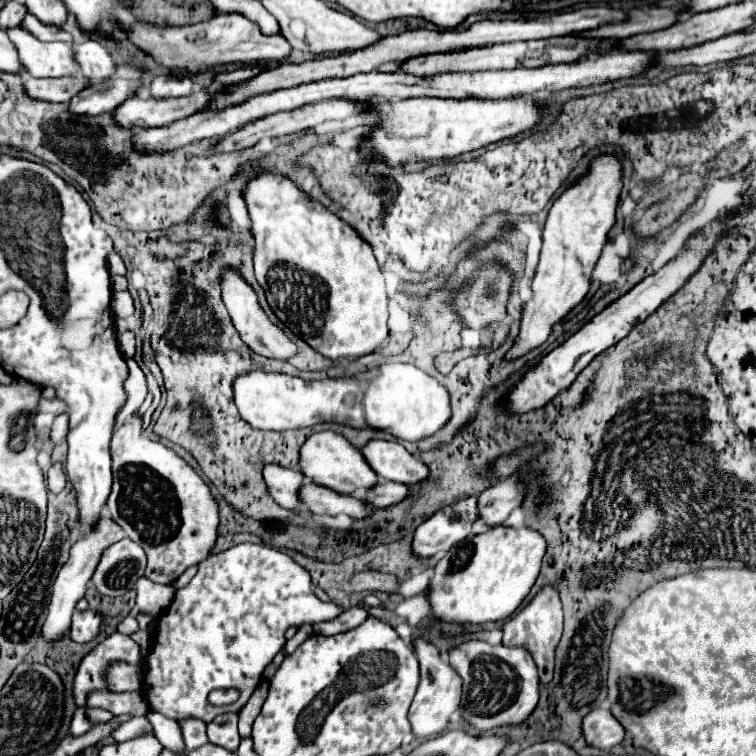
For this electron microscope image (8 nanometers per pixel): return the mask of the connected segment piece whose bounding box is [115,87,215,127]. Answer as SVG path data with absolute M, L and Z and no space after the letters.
M203 87L199 91L193 91L191 95L169 97L169 99L131 97L115 111L115 121L123 127L165 127L167 123L175 123L175 119L187 119L187 115L195 115L195 113L203 111L203 107L207 107L207 99L211 99L211 95L215 95L215 87Z

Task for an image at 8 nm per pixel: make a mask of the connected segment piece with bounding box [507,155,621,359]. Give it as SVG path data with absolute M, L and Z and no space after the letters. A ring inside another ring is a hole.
M603 155L591 163L589 173L569 187L551 207L543 227L543 247L533 279L533 297L523 307L519 335L507 351L507 359L519 359L529 351L541 347L553 325L559 323L573 307L577 307L589 293L591 273L607 243L607 233L615 223L615 209L621 191L621 165L615 157Z

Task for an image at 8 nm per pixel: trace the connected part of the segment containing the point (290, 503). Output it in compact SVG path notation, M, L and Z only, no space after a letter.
M267 465L263 469L263 477L265 483L269 487L269 493L273 495L273 499L289 509L289 511L297 511L299 509L299 487L303 487L303 473L293 471L293 469L285 469L279 465Z

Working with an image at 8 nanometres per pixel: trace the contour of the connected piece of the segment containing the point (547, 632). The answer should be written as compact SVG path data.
M545 587L535 595L535 599L523 607L517 615L505 621L503 625L503 645L505 647L527 647L531 653L537 671L539 671L539 681L547 685L553 679L553 657L555 657L555 647L561 639L563 633L563 611L561 611L561 601L555 589Z

